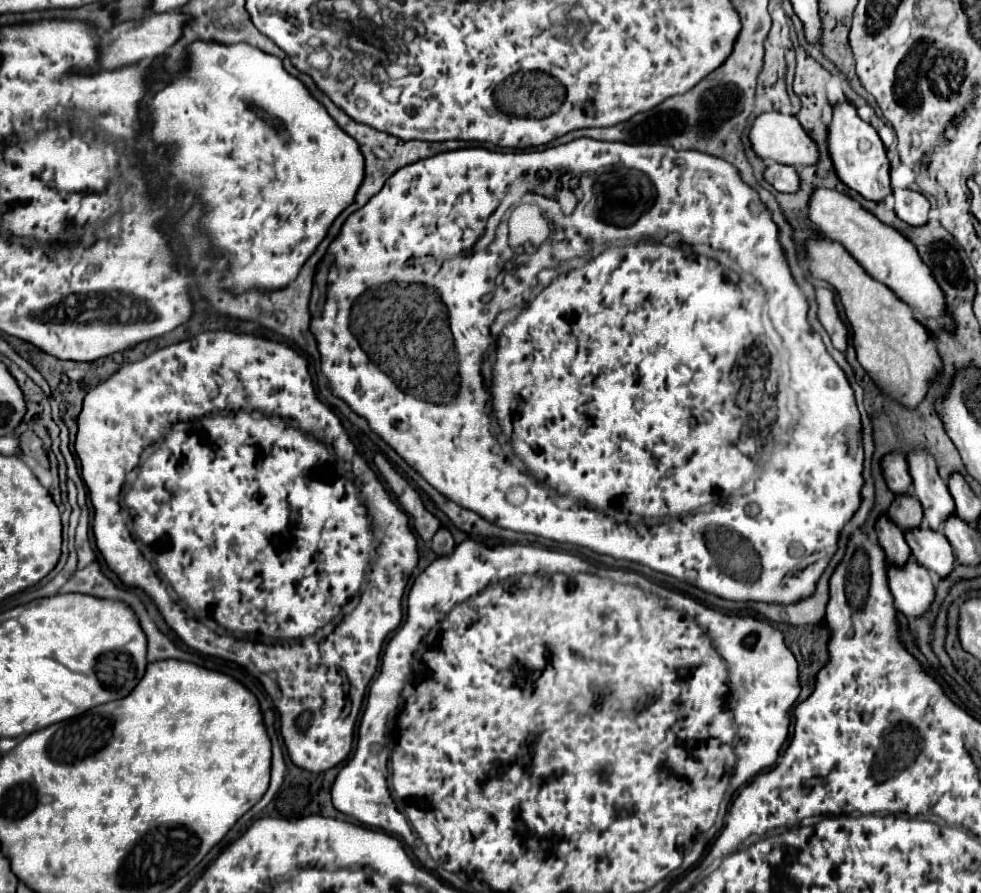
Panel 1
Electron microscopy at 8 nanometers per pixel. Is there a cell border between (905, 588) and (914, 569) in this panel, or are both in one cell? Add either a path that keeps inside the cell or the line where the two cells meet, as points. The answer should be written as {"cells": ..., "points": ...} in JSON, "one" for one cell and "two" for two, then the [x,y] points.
{"cells":"one","points":[[911,579]]}

